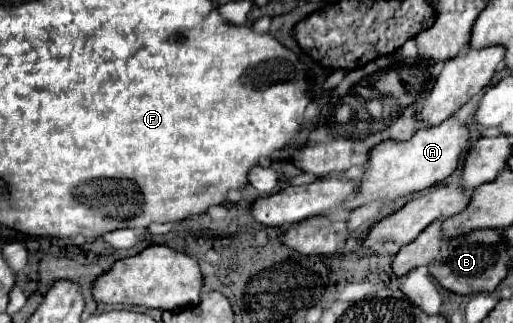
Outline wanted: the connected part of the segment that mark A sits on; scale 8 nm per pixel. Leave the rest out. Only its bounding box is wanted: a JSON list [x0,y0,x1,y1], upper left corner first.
[344,115,470,209]

